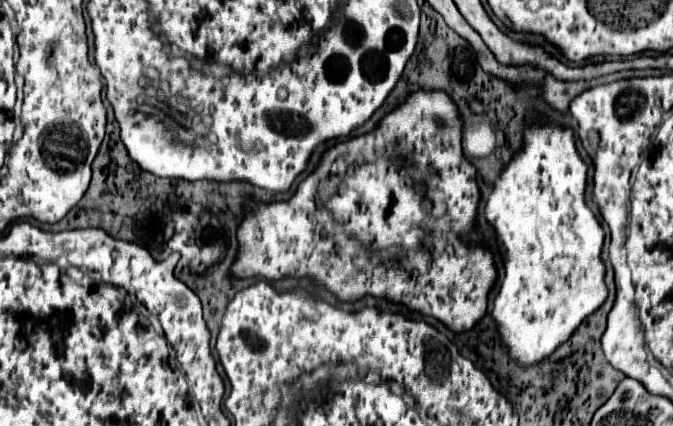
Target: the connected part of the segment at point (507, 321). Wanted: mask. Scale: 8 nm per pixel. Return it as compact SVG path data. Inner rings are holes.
M540 119L524 131L522 151L502 171L486 203L486 219L496 227L506 247L506 277L494 299L492 315L502 343L510 349L510 357L520 367L548 357L558 345L568 341L576 327L608 297L604 263L600 259L604 231L584 203L586 171L588 167L574 147L572 129L560 129Z

